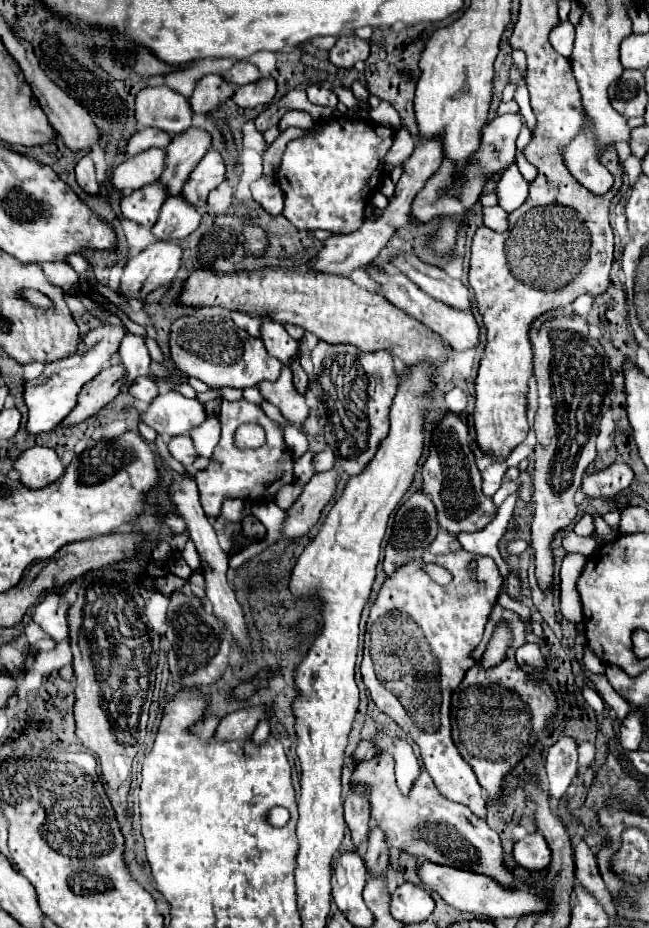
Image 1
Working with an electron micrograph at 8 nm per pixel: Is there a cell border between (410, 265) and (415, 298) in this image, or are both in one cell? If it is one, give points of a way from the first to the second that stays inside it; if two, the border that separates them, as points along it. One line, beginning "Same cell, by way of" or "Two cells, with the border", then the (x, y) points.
Two cells, with the border (396, 271), (405, 274), (414, 284), (417, 284), (426, 292), (428, 296), (444, 302), (444, 304), (452, 308), (461, 311), (471, 311)

